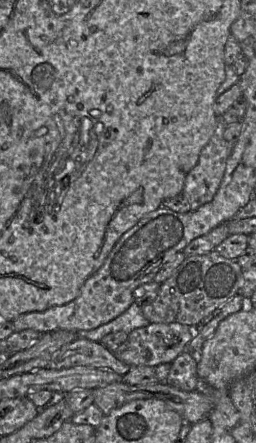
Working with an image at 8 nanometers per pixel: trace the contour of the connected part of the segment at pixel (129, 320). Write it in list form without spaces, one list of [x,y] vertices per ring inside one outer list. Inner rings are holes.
[[[133,302],[125,312],[110,322],[86,332],[76,333],[81,334],[78,337],[83,337],[94,342],[100,342],[101,339],[107,334],[118,331],[123,331],[129,334],[133,330],[147,326],[149,324],[150,322],[144,317],[142,313],[142,308]]]

